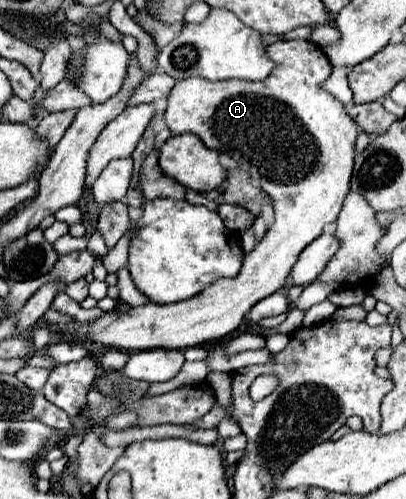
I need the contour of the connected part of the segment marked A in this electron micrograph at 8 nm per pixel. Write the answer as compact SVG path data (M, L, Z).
M276 41L266 47L266 53L272 55L274 71L266 77L266 81L206 81L200 77L182 79L174 85L168 97L168 109L164 113L166 125L172 129L172 135L194 133L202 139L208 149L216 149L220 153L238 151L244 161L240 169L248 171L254 179L260 181L260 189L272 199L274 205L274 223L266 231L264 239L256 243L256 247L246 253L242 269L238 277L216 281L210 289L204 289L200 297L192 297L190 301L180 301L178 305L154 305L144 303L132 307L130 311L110 311L100 315L94 321L80 323L54 323L54 331L64 335L76 335L82 341L96 343L102 347L126 349L126 351L144 351L144 349L188 349L196 345L206 345L208 341L216 341L232 333L252 305L260 299L272 295L280 287L286 285L288 273L298 259L298 253L306 245L310 245L326 225L332 225L340 213L342 201L350 191L350 175L354 165L354 143L356 143L356 123L344 111L344 105L324 89L324 81L330 77L332 67L326 61L324 53L318 45L310 41Z

